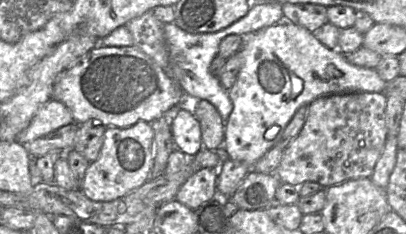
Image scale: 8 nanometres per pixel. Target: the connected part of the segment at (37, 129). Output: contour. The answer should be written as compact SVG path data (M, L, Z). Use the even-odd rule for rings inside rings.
M51 98L38 109L28 127L17 135L16 141L25 144L73 122L68 108Z

